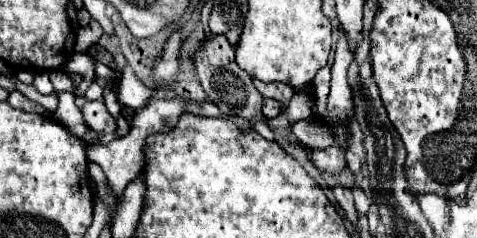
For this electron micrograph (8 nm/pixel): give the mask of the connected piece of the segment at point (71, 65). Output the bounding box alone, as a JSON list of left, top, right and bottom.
[65,53,93,96]

